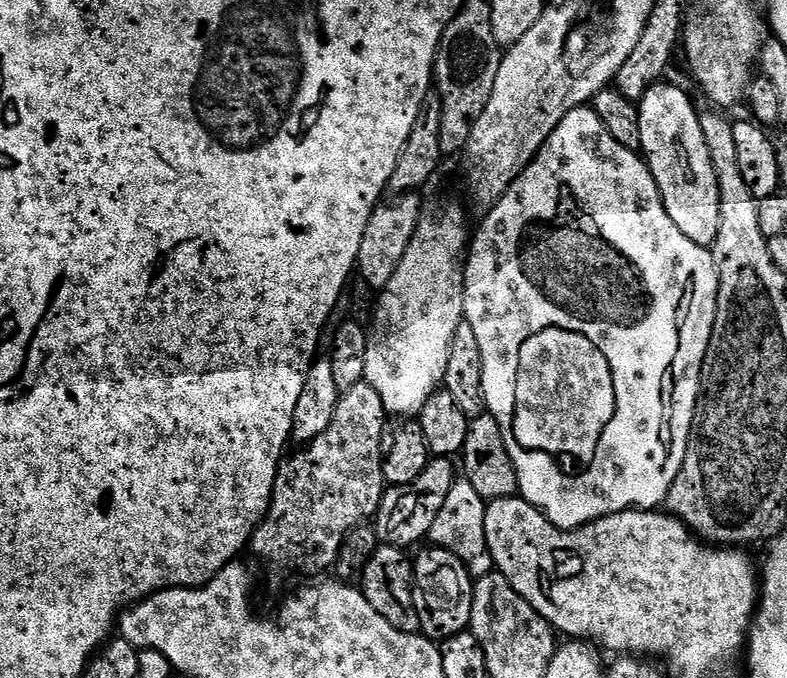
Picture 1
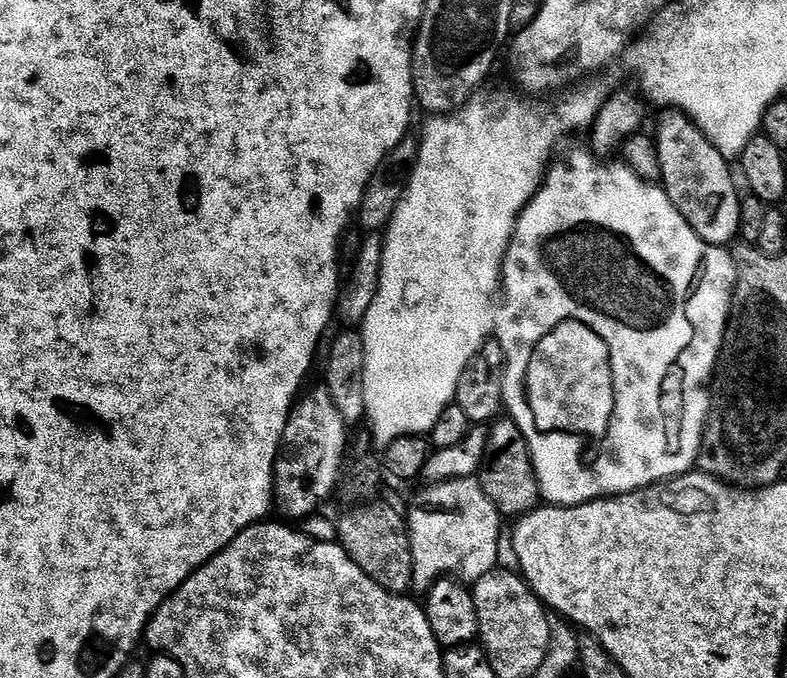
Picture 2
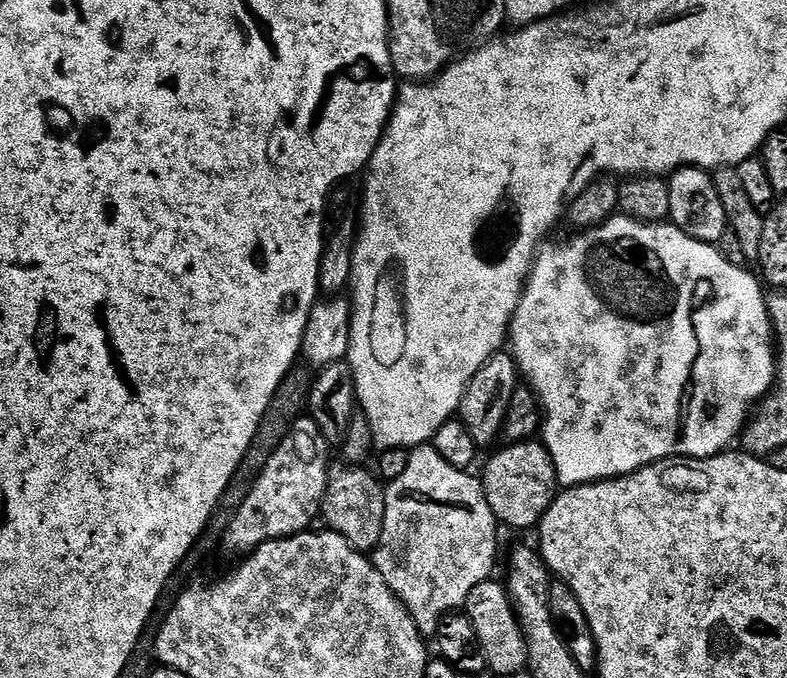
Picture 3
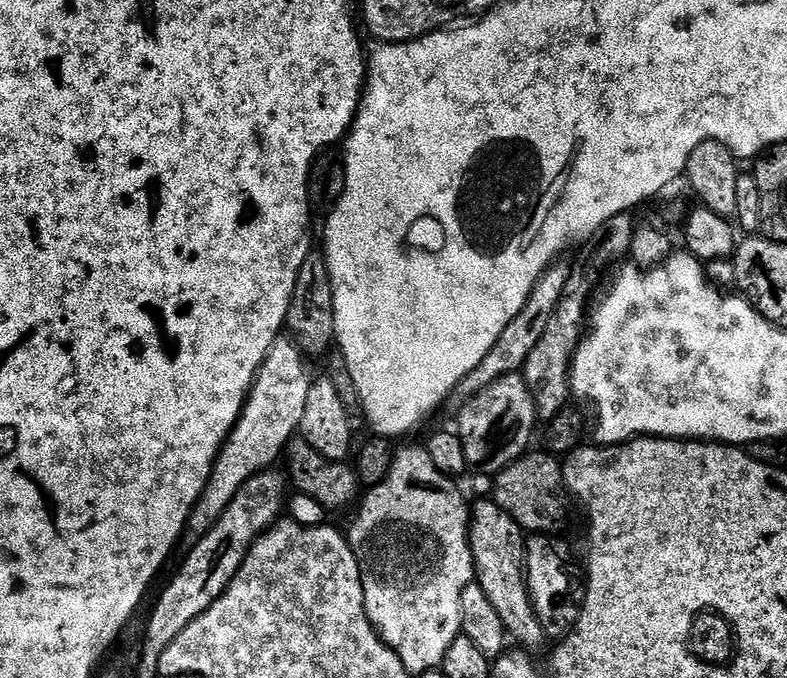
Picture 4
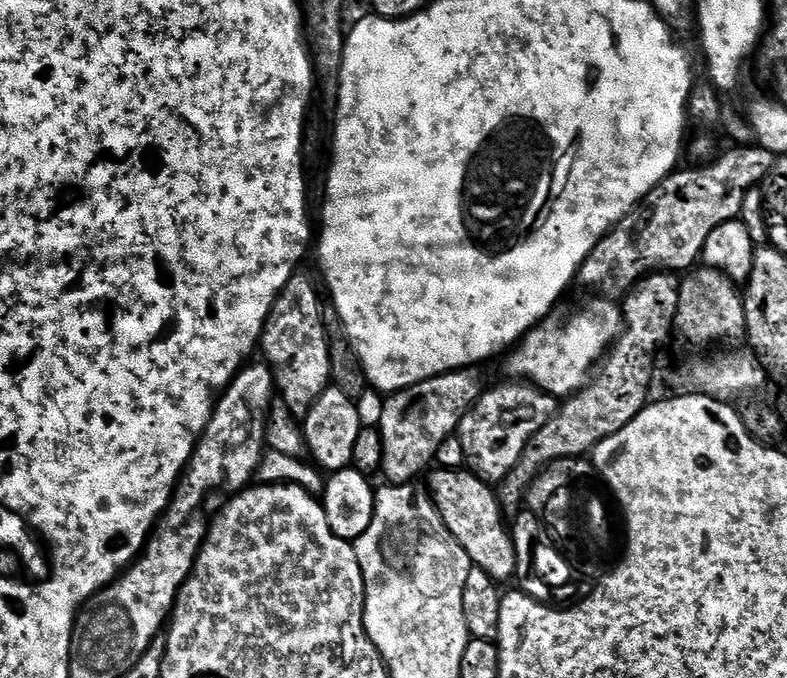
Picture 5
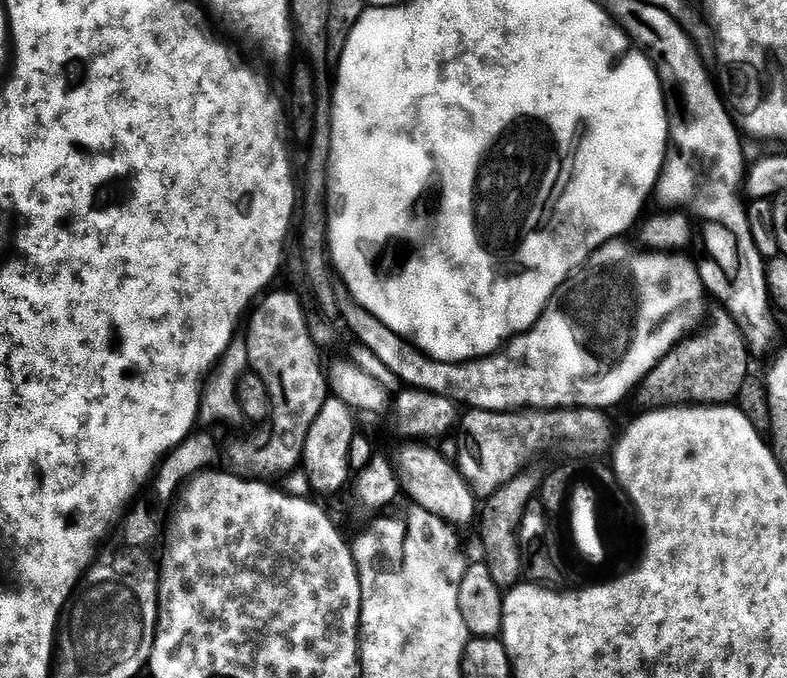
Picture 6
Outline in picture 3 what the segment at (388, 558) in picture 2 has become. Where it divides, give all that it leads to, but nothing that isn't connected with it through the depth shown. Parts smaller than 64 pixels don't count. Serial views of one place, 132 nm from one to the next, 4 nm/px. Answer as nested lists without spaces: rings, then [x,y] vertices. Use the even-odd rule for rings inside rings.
[[[340,462],[336,468],[329,467],[328,485],[324,495],[322,520],[327,527],[339,536],[351,538],[352,546],[358,552],[371,553],[372,549],[380,543],[382,522],[384,521],[384,489],[383,483],[379,484],[364,466],[349,466]]]

